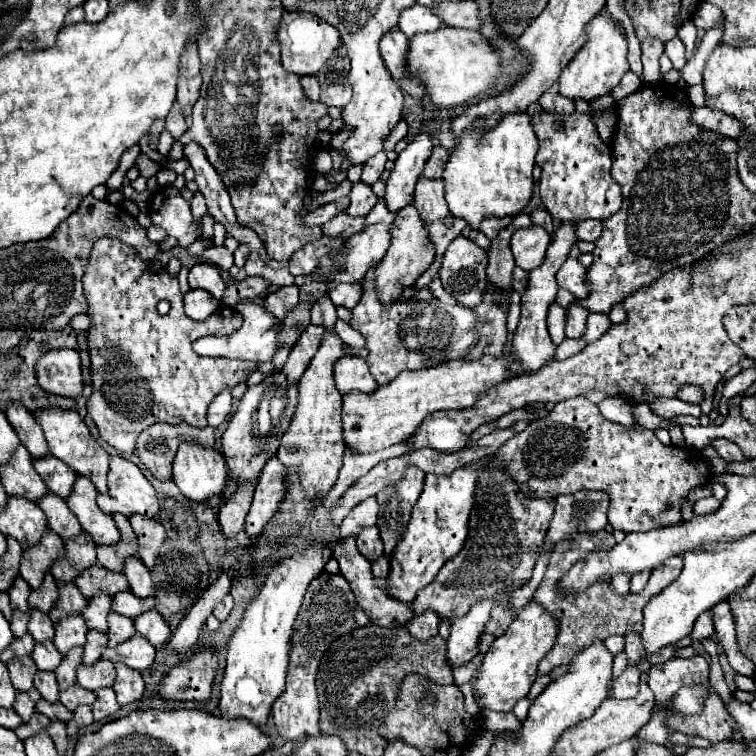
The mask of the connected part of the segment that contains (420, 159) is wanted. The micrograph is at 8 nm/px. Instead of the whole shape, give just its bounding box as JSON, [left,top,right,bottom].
[383,118,439,212]

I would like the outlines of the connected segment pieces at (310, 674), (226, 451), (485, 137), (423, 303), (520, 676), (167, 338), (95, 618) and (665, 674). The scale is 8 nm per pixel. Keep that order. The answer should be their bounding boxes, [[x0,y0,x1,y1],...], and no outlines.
[[273,570,359,740],[221,372,297,482],[443,112,539,230],[351,268,477,386],[471,600,557,712],[83,238,257,456],[81,592,111,634],[649,656,709,708]]

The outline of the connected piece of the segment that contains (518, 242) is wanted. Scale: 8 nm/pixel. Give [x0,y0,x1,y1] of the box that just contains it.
[511,224,551,272]

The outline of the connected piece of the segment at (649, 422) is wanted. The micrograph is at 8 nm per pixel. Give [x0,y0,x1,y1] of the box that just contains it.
[633,406,673,430]

